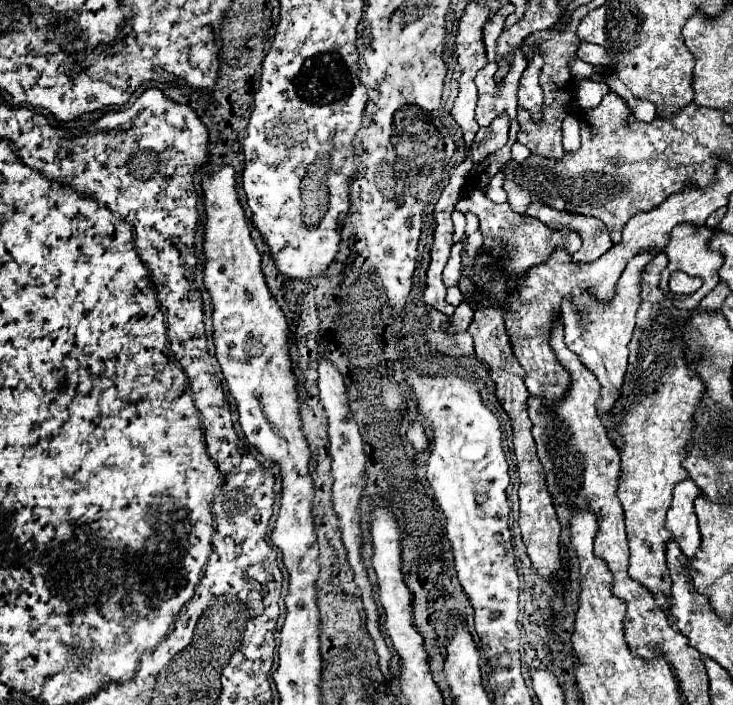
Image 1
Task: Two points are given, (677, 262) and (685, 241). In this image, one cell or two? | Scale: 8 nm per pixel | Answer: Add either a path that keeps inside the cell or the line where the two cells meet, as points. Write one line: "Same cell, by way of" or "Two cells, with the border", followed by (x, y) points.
Same cell, by way of (679, 252)

